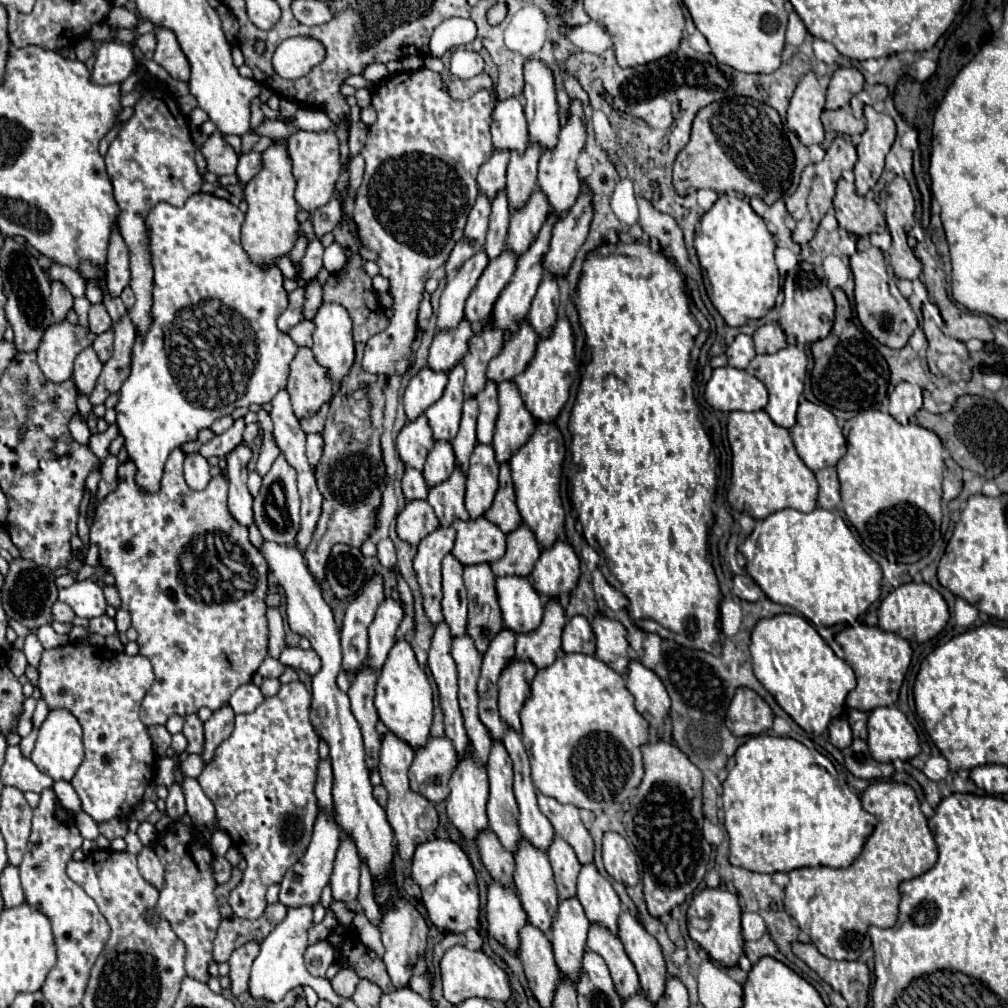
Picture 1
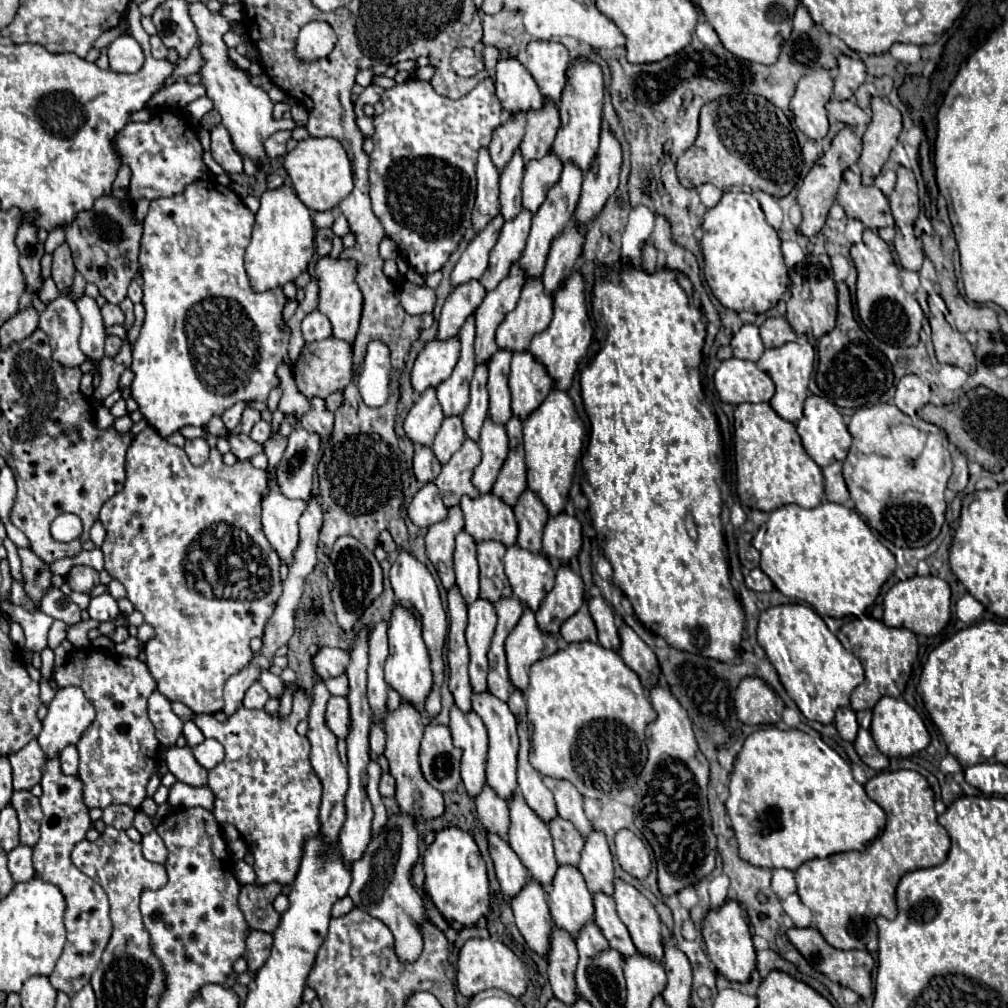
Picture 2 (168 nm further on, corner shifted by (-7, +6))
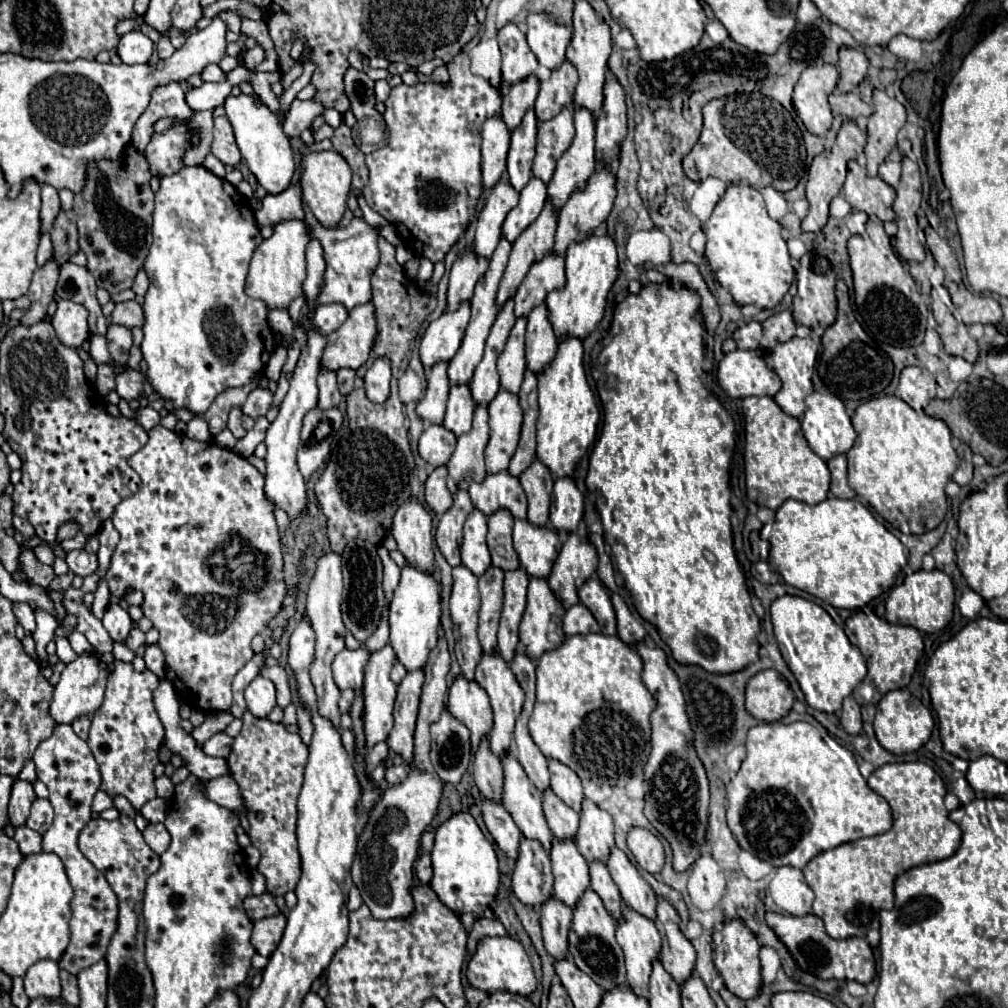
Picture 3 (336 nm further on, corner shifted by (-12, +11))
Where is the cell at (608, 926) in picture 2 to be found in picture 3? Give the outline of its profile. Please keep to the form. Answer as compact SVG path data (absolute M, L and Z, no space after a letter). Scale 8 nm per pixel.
M591 861L589 863L589 877L591 877L591 889L605 901L605 907L617 921L617 909L621 909L621 893L617 885L613 883L607 865L603 861Z

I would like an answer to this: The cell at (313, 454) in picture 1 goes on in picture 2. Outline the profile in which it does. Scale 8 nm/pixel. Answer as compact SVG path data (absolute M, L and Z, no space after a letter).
M314 398L314 400L310 400L310 412L300 418L300 424L310 434L318 434L322 440L328 440L330 434L332 434L334 414L324 408L322 398Z

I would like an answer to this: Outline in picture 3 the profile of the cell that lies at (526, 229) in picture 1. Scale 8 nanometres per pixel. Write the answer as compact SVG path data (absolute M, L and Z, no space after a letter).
M563 107L553 119L539 123L537 131L537 155L533 161L533 175L541 177L541 181L549 183L553 177L553 165L557 157L569 149L573 141L573 113L569 107Z

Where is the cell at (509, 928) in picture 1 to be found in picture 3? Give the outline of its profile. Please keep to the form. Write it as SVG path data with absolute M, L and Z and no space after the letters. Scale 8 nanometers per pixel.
M483 799L481 809L483 809L485 825L493 835L495 843L499 845L499 849L505 851L509 859L517 857L517 841L521 839L521 831L511 819L509 811L503 807L501 801L491 801L491 799Z

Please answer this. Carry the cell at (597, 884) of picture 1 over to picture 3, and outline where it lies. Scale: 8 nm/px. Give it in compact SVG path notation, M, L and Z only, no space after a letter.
M583 799L581 821L575 833L575 843L579 853L587 861L607 861L613 841L613 819L607 811L599 809L591 799Z

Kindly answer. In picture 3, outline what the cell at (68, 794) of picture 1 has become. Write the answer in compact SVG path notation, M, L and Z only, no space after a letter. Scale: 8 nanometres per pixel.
M85 715L85 717L77 717L77 721L73 721L73 731L85 739L89 735L89 727L91 727L91 719Z

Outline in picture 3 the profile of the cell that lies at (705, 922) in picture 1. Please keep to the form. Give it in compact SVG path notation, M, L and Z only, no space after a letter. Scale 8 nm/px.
M733 919L723 923L721 931L713 933L713 941L715 941L715 953L713 953L715 967L721 973L725 987L739 999L757 997L761 989L761 967L759 967L759 943L755 935L739 919Z

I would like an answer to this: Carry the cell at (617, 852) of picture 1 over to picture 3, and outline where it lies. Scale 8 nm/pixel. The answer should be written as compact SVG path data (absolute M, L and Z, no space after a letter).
M633 827L627 837L627 845L637 859L639 867L643 867L649 873L661 873L665 865L665 849L663 843L647 829Z

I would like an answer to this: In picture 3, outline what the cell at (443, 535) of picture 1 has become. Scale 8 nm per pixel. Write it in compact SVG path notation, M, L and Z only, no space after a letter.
M459 489L453 495L453 505L441 515L439 525L435 529L437 547L441 549L443 557L449 561L451 567L461 563L459 551L461 551L461 541L463 541L463 523L473 509L475 507L469 499L469 493Z

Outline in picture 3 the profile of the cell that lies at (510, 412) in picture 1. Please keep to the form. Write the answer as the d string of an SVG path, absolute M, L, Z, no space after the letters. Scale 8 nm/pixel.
M537 305L529 313L527 323L527 335L525 335L525 353L527 353L527 369L533 373L541 373L549 361L553 361L557 353L557 337L553 331L553 325L549 321L547 305Z

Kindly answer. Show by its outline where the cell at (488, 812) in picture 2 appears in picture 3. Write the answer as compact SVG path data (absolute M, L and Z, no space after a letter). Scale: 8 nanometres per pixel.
M487 737L481 739L475 753L473 775L483 797L497 797L497 801L501 801L501 759L491 753Z

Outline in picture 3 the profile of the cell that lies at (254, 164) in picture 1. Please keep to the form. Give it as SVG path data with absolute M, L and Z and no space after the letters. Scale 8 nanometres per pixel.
M293 99L289 115L283 125L283 131L287 133L287 137L299 137L305 129L311 127L313 119L323 113L325 113L325 105L317 99L307 99L307 101Z

